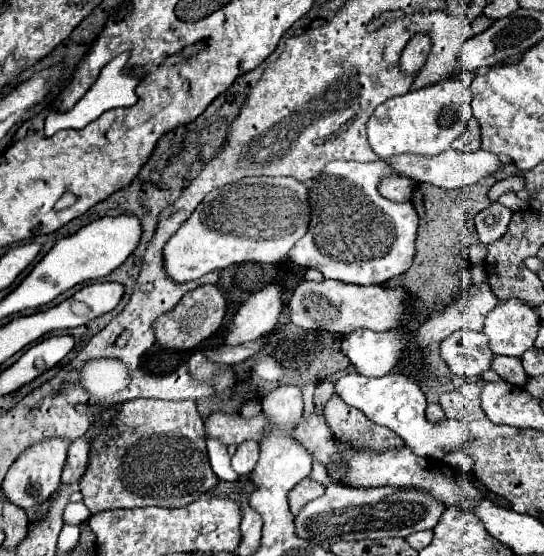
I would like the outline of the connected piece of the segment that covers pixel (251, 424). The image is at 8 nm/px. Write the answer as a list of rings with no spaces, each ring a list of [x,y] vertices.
[[[212,412],[204,422],[206,438],[218,438],[226,446],[236,444],[240,446],[246,440],[260,442],[266,436],[268,418],[264,412],[252,418],[244,418],[240,412],[226,414],[226,412]]]

